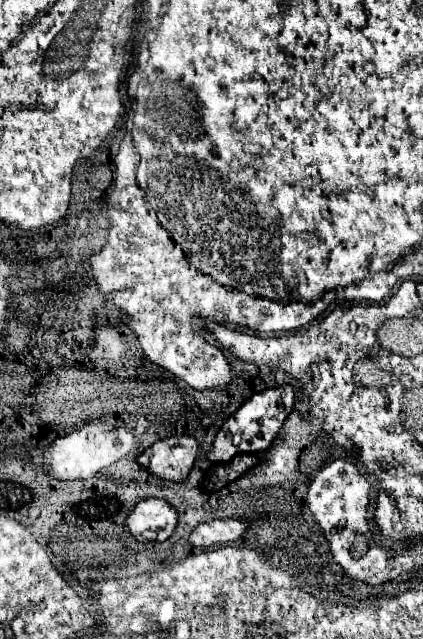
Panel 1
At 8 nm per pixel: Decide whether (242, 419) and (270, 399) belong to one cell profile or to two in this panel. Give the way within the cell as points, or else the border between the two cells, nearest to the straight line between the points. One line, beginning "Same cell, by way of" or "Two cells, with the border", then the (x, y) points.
Same cell, by way of (259, 410)

